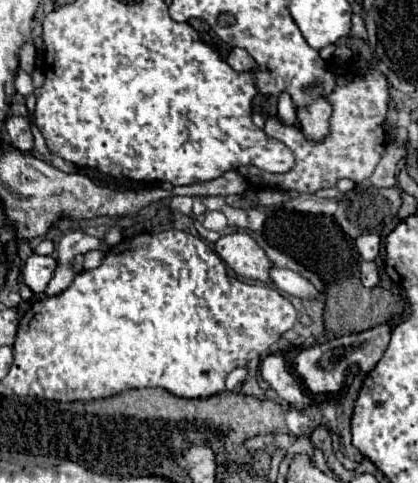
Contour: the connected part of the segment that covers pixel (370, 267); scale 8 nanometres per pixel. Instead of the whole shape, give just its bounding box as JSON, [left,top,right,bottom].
[360,262,378,288]

